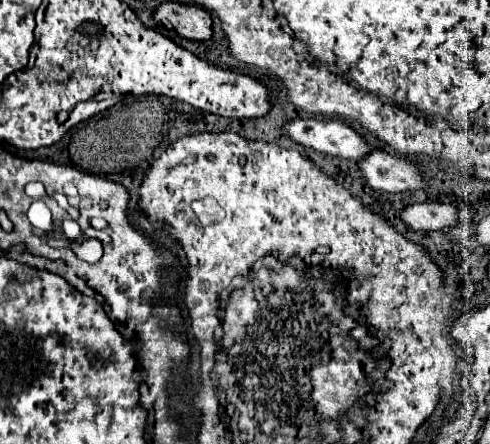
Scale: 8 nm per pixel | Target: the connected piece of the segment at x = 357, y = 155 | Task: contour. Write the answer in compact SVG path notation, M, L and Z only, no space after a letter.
M293 118L283 124L283 130L297 144L313 148L321 154L361 160L369 152L369 146L363 142L363 138L341 120Z

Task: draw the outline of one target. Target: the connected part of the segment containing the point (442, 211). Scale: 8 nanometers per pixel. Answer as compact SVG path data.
M423 202L405 206L401 210L401 220L413 230L443 230L455 222L473 221L473 208L467 204L458 209L445 203Z

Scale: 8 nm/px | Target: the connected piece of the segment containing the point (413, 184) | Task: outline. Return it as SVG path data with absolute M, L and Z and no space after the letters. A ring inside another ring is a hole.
M385 150L369 152L359 162L359 172L373 190L405 192L425 186L417 164L399 156L391 156Z

